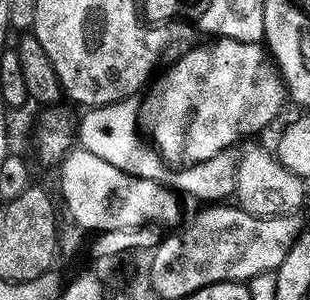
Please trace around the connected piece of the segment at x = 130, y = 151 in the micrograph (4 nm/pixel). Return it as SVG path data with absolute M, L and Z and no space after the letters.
M123 98L114 104L106 104L105 106L93 106L85 109L81 118L78 118L78 125L75 127L75 137L78 139L79 149L86 152L94 152L94 156L102 156L102 160L106 160L106 164L114 164L114 168L122 168L122 172L133 174L139 178L146 180L154 180L161 184L167 183L169 180L169 167L163 158L156 153L155 149L147 141L140 142L140 134L142 138L142 106L136 98Z

